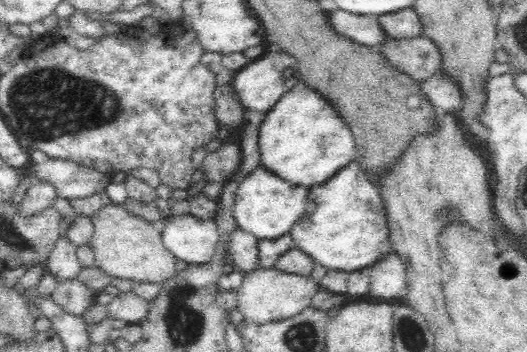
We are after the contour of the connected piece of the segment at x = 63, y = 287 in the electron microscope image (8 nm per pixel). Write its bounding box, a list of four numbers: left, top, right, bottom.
[50,278,97,317]

